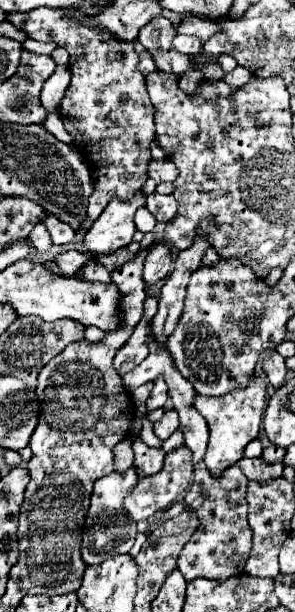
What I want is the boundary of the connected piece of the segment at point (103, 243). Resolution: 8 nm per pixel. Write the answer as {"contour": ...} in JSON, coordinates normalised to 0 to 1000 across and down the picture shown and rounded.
{"contour":[[[485,309],[464,312],[437,328],[383,325],[295,377],[281,400],[315,413],[383,413],[431,404],[464,377],[458,348],[471,338],[492,338],[492,328],[498,319]]]}

